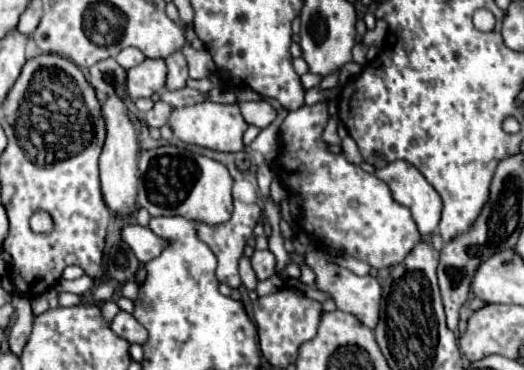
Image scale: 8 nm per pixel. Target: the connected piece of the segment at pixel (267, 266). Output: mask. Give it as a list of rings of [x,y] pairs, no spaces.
[[[255,250],[255,254],[251,256],[251,266],[253,266],[259,280],[267,280],[275,274],[277,260],[271,250]]]

